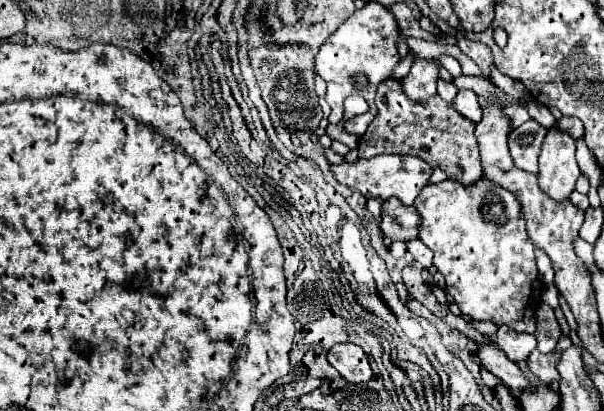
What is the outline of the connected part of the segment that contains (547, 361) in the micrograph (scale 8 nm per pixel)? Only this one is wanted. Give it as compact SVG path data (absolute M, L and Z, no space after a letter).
M534 350L528 358L530 370L540 378L542 384L550 386L554 382L560 380L558 370L556 370L556 362L560 360L560 352L550 352L550 354L542 354L540 350Z

